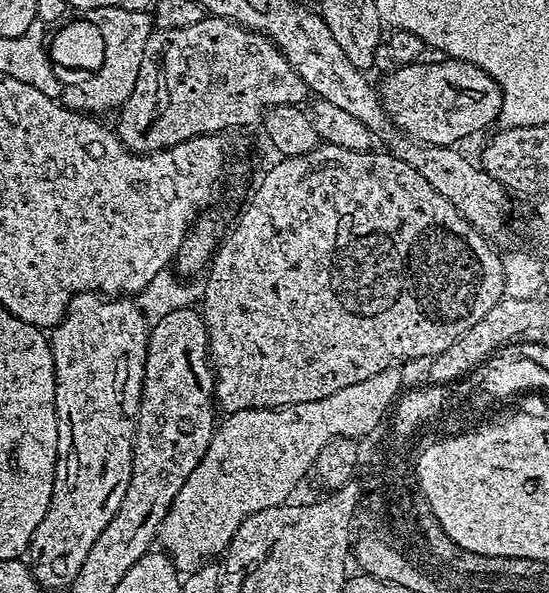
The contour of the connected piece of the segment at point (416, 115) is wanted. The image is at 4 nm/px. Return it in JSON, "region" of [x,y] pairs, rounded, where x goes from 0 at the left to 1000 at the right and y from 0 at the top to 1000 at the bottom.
{"region":[[[825,99],[729,110],[718,123],[694,132],[692,162],[707,194],[754,238],[772,245],[832,246],[832,238],[871,224],[905,206],[914,194],[914,155],[874,113]]]}

